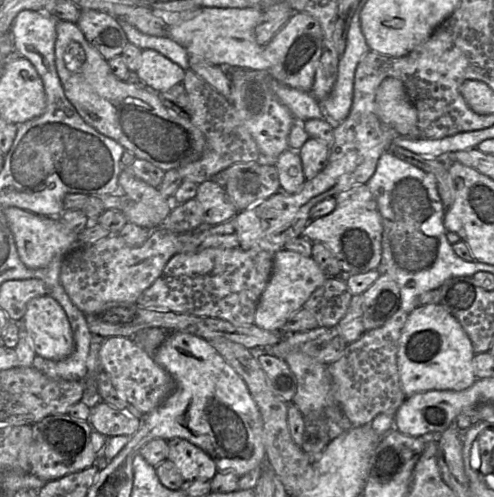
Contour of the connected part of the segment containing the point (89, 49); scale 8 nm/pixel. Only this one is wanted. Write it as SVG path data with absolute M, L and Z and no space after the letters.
M59 20L56 29L57 72L66 97L88 125L164 171L201 158L206 140L189 118L167 108L157 92L115 77L109 61L87 41L77 23Z

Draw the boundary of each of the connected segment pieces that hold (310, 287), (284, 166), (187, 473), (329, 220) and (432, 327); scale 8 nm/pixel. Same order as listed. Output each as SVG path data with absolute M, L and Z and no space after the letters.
M281 249L274 253L269 282L261 295L255 312L254 325L271 332L281 328L297 311L303 308L310 295L329 278L312 257Z
M287 149L276 159L280 190L285 194L295 194L304 185L306 178L303 173L299 152Z
M182 438L168 440L168 457L184 481L211 481L218 473L213 459L202 449Z
M356 185L335 196L335 209L322 217L311 219L303 231L310 241L319 242L338 260L342 274L363 274L378 270L382 260L383 225L377 203L364 185Z
M441 304L417 306L408 315L399 340L398 373L404 395L411 397L427 391L463 391L470 388L477 377L474 374L472 343L457 319Z

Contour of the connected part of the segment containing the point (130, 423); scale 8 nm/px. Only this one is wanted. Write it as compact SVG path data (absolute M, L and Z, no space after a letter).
M100 400L92 407L89 423L99 433L111 437L132 437L141 426L142 419L121 412Z

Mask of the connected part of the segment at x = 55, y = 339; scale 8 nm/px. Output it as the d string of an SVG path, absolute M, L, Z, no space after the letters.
M49 294L31 299L19 322L32 340L37 356L62 360L74 350L74 338L68 317Z

